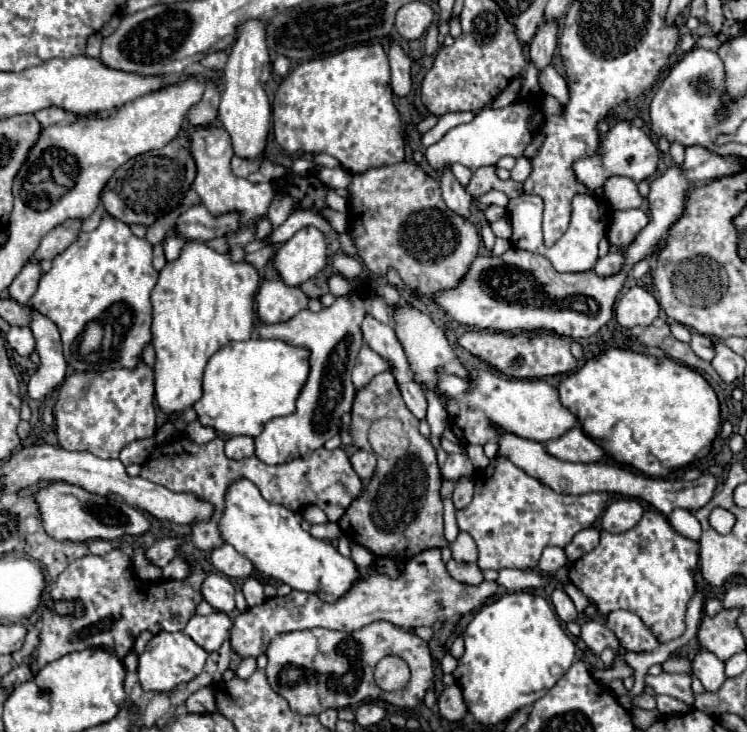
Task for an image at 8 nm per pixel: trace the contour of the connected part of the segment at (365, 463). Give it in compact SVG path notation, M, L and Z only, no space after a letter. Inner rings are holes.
M357 450L351 456L351 464L361 480L369 480L373 476L373 470L375 470L375 454L365 452L365 450Z

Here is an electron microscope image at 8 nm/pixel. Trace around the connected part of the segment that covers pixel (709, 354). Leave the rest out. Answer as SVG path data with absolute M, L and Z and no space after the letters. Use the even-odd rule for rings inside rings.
M693 332L691 334L691 342L689 342L691 350L701 358L701 360L711 360L715 356L715 348L713 348L713 342L711 338L699 334L699 332Z

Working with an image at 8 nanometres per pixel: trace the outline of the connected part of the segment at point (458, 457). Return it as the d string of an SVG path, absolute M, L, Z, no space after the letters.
M449 454L449 458L447 458L441 474L443 474L443 480L457 482L463 476L471 476L473 470L475 468L473 468L471 460L465 454Z

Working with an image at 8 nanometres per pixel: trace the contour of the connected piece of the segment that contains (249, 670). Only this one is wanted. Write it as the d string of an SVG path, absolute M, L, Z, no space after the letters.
M243 658L235 674L237 674L239 678L249 678L249 676L251 676L255 670L257 670L257 664L255 664L255 660L253 660L253 658Z

